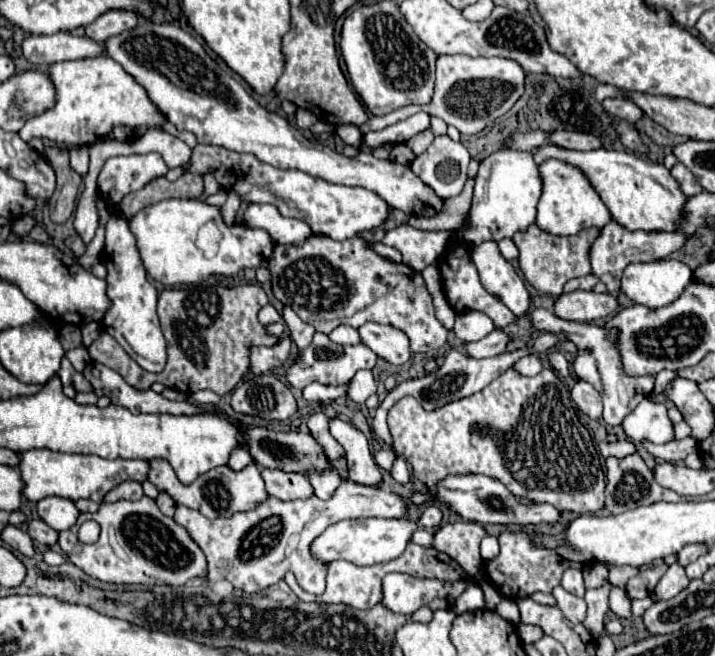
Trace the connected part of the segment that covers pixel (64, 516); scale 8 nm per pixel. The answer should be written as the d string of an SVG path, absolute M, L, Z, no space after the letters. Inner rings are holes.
M50 496L38 502L38 516L56 532L68 530L70 526L76 524L78 518L78 508L74 506L72 500L66 498L58 498L58 496Z

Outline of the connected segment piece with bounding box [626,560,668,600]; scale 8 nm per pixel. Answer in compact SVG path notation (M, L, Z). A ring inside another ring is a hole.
M658 560L658 562L654 562L652 566L648 566L648 568L642 568L634 578L630 578L628 580L628 584L626 584L626 594L628 594L628 598L646 598L646 596L650 596L652 594L652 590L654 590L654 586L656 586L656 582L662 578L662 574L666 572L666 564L662 562L662 560Z

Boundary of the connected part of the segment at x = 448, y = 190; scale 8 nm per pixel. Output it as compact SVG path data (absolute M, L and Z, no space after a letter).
M436 136L430 148L416 156L410 170L434 190L442 200L454 198L462 192L466 182L470 154L460 144L448 136Z

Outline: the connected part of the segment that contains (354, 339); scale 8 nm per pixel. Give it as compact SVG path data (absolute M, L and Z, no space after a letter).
M338 326L336 330L330 332L330 340L336 342L336 344L360 344L360 336L358 336L358 330L356 328L350 328L350 326Z

